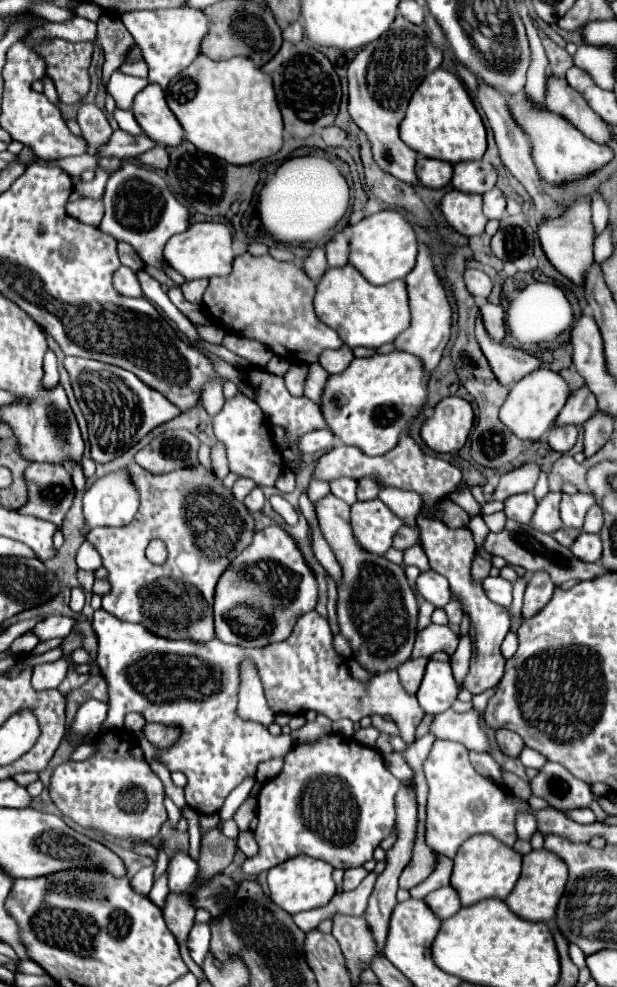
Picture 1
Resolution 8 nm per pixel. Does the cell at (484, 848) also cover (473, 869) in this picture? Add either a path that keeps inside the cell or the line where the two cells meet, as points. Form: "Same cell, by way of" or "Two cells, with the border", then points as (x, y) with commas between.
Same cell, by way of (485, 861)

